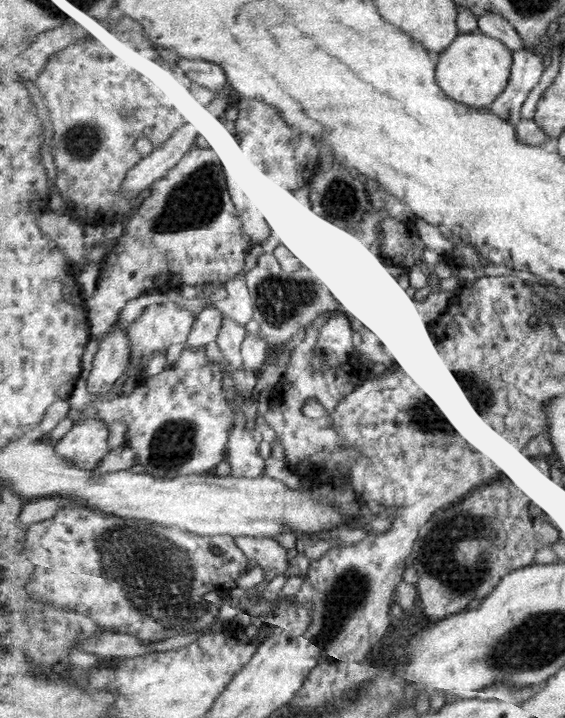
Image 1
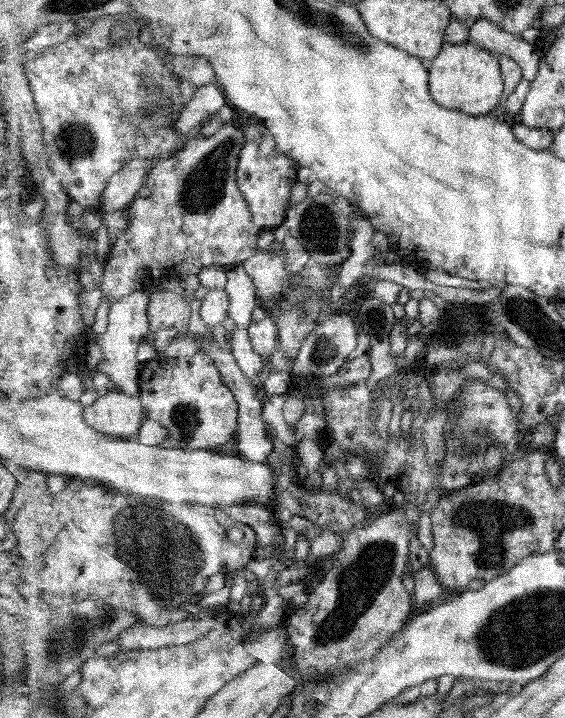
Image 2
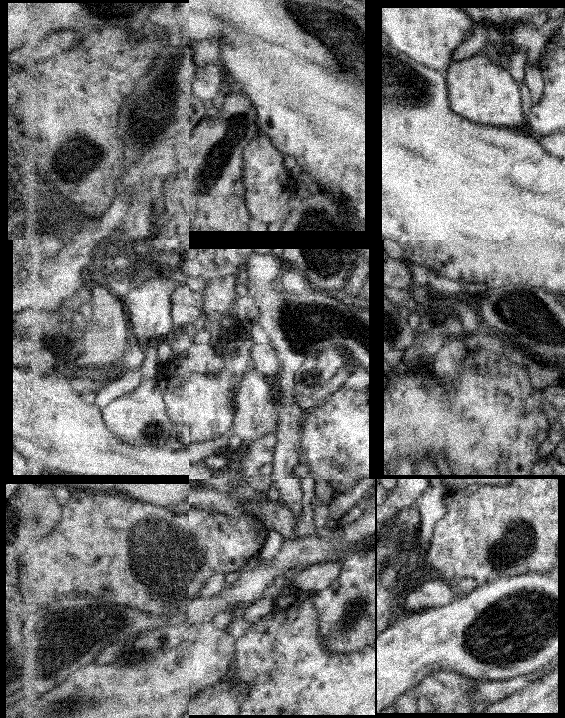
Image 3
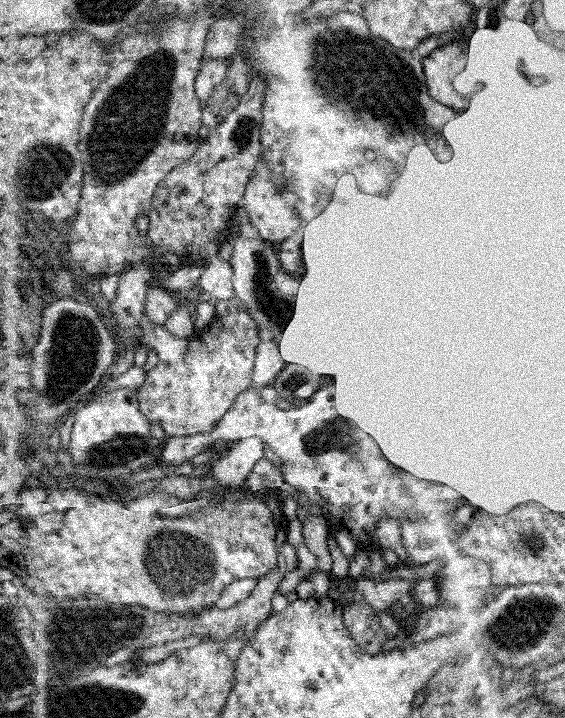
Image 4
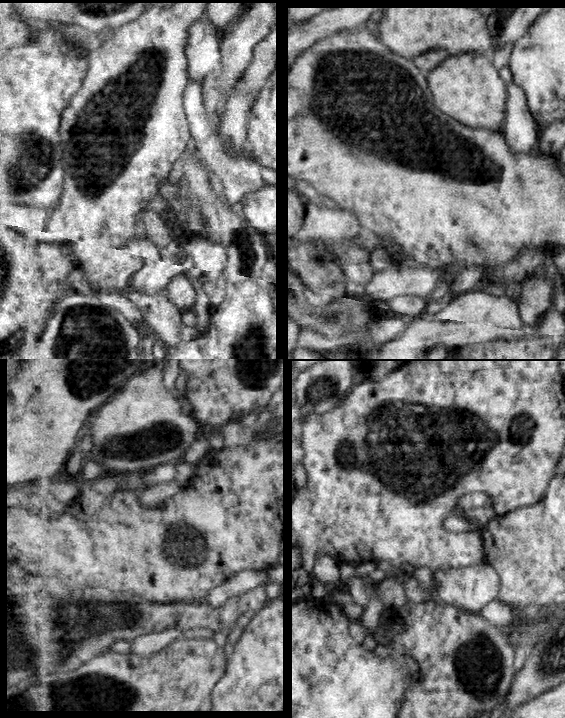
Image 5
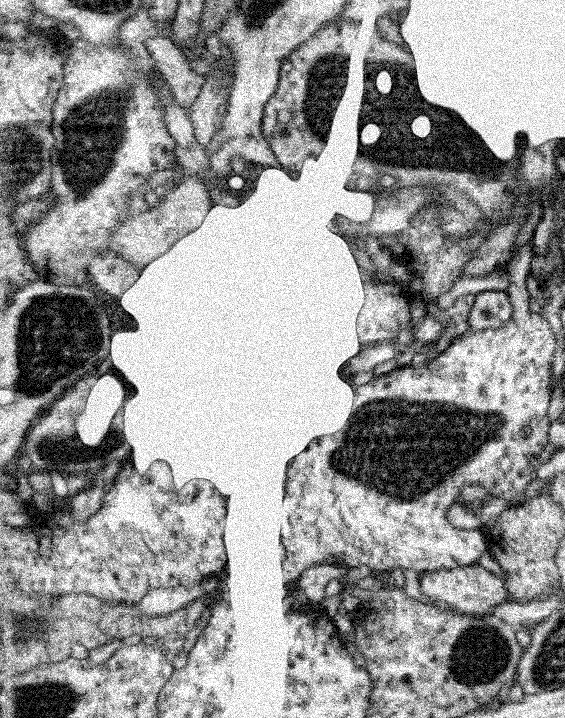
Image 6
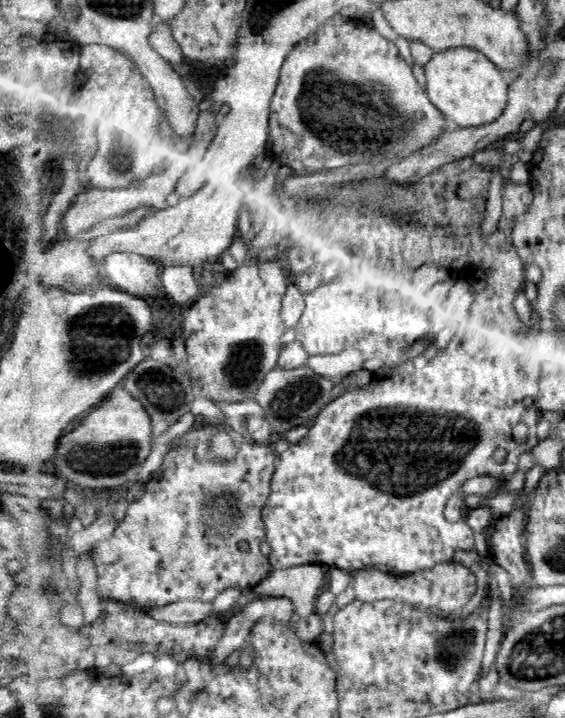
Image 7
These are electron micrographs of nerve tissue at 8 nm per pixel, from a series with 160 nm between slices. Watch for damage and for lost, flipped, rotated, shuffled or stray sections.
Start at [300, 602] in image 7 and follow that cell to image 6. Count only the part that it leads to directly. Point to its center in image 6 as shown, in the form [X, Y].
[314, 582]

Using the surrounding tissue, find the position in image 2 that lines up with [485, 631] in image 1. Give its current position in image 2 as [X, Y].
[502, 612]

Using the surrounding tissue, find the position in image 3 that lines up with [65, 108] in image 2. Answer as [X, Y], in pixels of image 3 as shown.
[83, 116]

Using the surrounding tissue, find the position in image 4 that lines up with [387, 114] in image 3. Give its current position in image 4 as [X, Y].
[365, 100]

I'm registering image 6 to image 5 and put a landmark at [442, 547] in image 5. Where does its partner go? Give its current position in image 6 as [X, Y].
[435, 546]

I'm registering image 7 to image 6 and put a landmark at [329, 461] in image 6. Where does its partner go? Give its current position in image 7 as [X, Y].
[327, 463]

